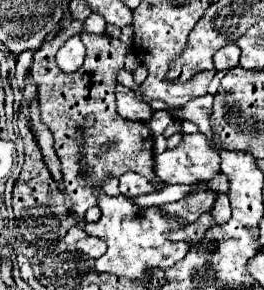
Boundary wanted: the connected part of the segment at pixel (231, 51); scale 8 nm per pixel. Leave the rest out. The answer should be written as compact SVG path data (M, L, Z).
M230 43L226 47L222 47L216 55L214 55L214 65L218 71L222 69L232 69L238 65L238 55L240 55L240 47L236 43Z

